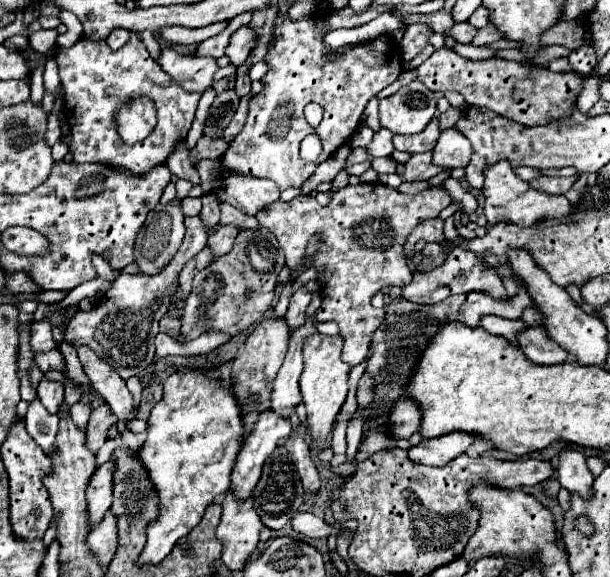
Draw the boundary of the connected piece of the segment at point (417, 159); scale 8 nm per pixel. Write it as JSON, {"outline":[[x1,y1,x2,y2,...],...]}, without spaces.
{"outline":[[431,152,411,156,411,160,405,164,405,172,403,172,401,180,403,182,417,182,417,180,429,180,429,178,437,176,441,170,437,166,433,166,431,158,433,158]]}

